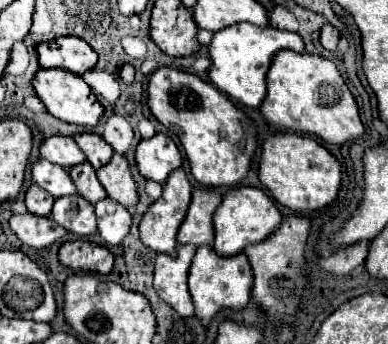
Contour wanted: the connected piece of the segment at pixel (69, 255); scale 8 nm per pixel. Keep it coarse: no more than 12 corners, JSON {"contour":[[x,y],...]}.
{"contour":[[73,240],[59,248],[71,270],[109,274],[113,254],[105,246]]}

